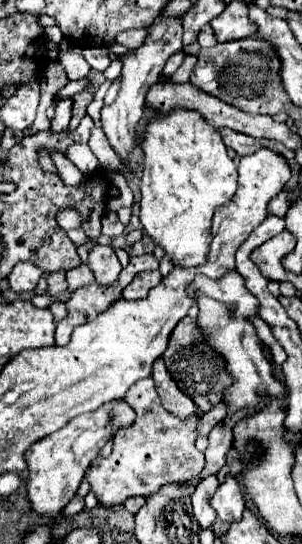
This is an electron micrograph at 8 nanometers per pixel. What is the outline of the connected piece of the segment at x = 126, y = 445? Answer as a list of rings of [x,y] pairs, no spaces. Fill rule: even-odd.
[[[151,377],[135,383],[125,399],[137,413],[135,425],[121,429],[113,439],[113,453],[105,459],[97,457],[85,473],[91,491],[95,491],[97,501],[105,507],[125,503],[125,499],[133,495],[147,497],[165,483],[189,481],[203,469],[203,453],[195,447],[197,421],[203,415],[201,411],[191,415],[191,419],[177,419],[165,411]]]

